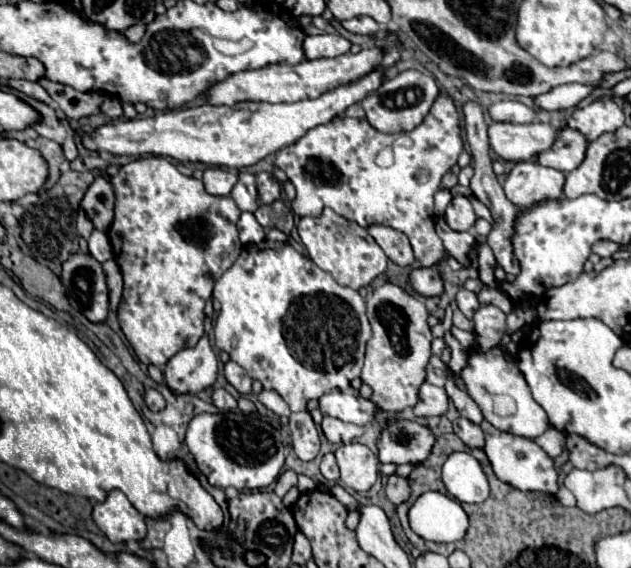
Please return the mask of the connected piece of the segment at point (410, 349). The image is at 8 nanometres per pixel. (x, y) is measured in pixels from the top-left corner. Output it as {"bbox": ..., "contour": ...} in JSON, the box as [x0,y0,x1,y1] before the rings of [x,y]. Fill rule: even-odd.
{"bbox":[361,281,431,413],"contour":[[[387,281],[373,289],[367,299],[367,317],[373,327],[373,335],[367,341],[365,367],[361,381],[373,389],[373,401],[387,413],[399,413],[407,407],[415,407],[419,401],[419,387],[427,379],[427,361],[431,359],[431,329],[427,325],[429,311],[421,299],[407,289]]]}

